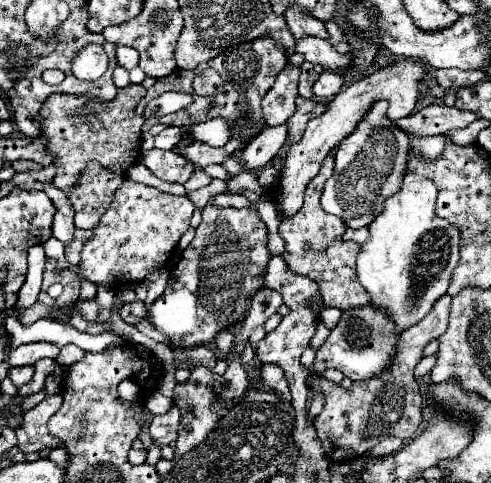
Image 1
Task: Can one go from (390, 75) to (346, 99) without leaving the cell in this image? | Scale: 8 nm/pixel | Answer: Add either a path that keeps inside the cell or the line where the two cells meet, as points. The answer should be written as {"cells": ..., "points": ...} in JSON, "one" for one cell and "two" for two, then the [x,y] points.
{"cells":"one","points":[[357,103]]}

